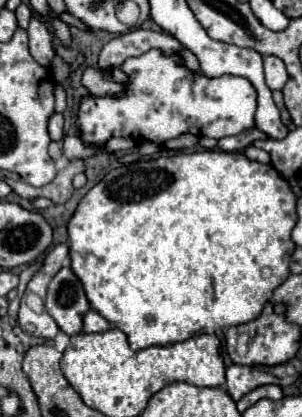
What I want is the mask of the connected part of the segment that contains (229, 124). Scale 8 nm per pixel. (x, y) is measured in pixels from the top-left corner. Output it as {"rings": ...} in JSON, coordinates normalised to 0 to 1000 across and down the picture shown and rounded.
{"rings":[[[530,118],[417,141],[391,165],[424,185],[411,199],[424,228],[411,228],[411,237],[285,228],[258,252],[252,305],[272,338],[291,348],[344,348],[371,329],[411,329],[450,343],[497,338],[536,353],[556,333],[609,324],[609,314],[735,333],[841,305],[848,213],[808,185],[735,180],[689,189],[675,175],[629,170],[583,132],[543,132]]]}

